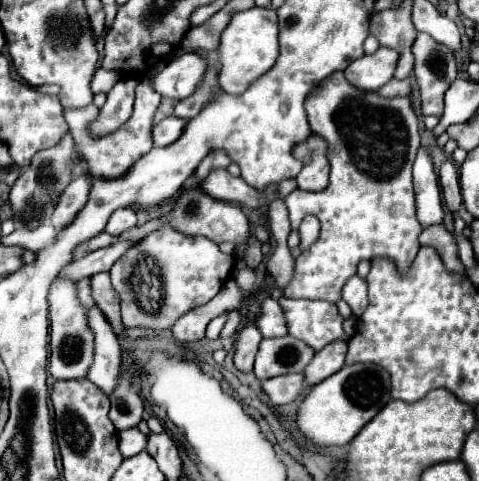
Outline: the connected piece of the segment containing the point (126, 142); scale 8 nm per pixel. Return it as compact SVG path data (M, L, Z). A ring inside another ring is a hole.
M144 81L138 83L136 87L136 103L134 103L134 113L128 119L128 123L124 123L124 127L120 127L120 131L114 131L112 135L106 137L92 138L88 131L88 123L92 122L99 113L99 108L94 104L80 109L67 108L64 109L64 118L69 126L70 133L74 139L75 147L78 152L84 155L88 169L92 171L92 177L96 175L104 175L114 179L116 175L122 175L124 171L128 171L128 167L132 167L132 163L136 163L136 159L140 159L152 148L152 125L154 125L154 113L160 105L160 95L148 87Z

